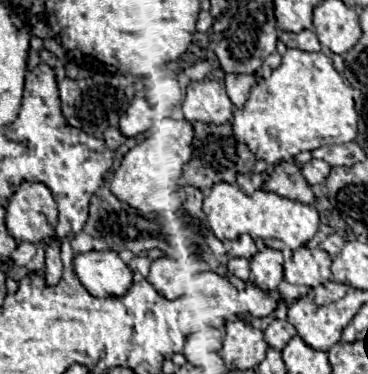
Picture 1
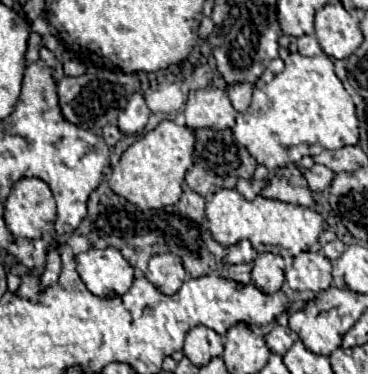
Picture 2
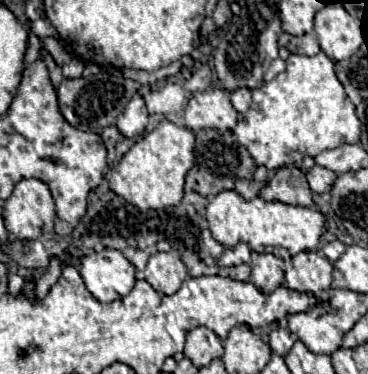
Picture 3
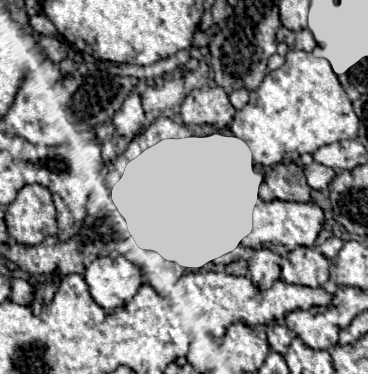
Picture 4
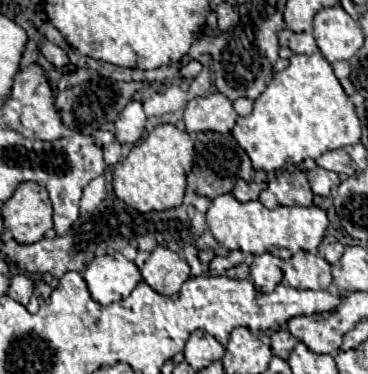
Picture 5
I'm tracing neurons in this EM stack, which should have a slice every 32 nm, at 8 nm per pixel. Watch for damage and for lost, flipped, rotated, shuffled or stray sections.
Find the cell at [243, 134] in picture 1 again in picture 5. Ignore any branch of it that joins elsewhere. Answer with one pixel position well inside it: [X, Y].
[304, 114]

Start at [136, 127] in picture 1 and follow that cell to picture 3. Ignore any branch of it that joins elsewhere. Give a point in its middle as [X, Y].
[132, 123]

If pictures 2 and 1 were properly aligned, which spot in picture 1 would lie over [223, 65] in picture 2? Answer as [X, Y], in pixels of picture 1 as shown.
[222, 60]

